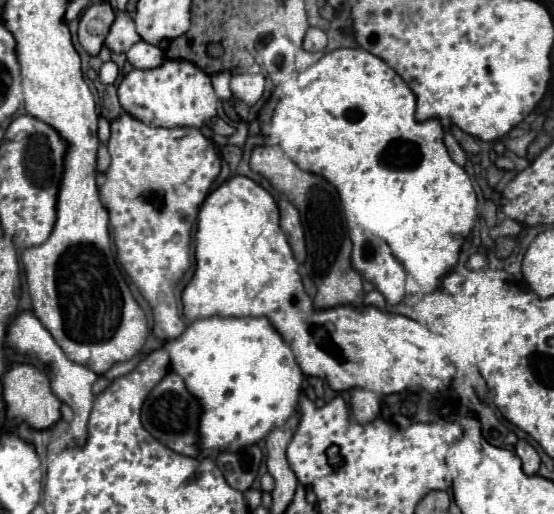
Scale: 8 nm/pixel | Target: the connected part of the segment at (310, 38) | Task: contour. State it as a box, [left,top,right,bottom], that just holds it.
[304,28,326,52]

